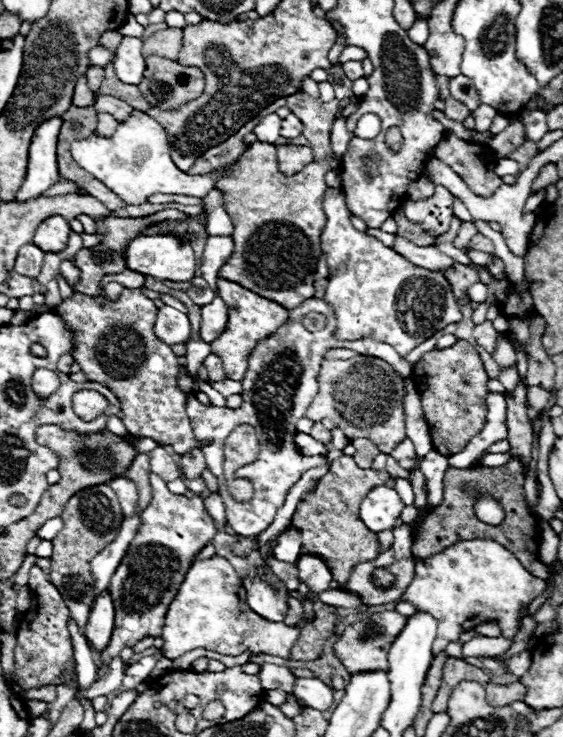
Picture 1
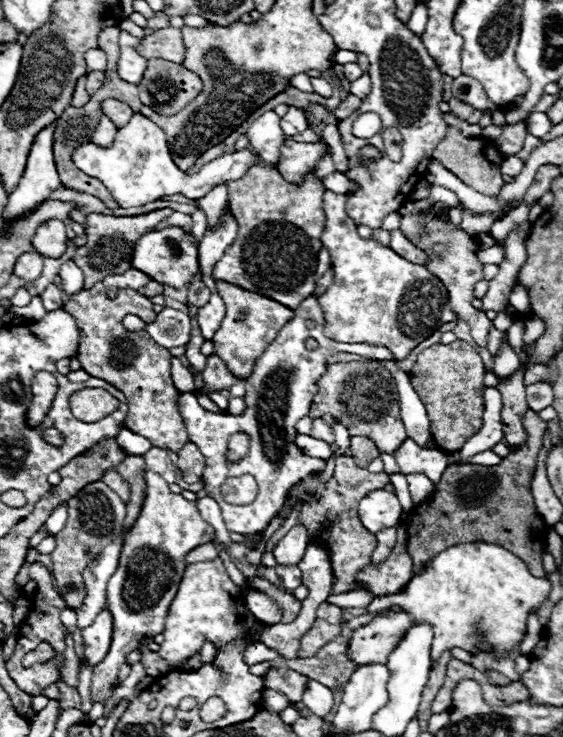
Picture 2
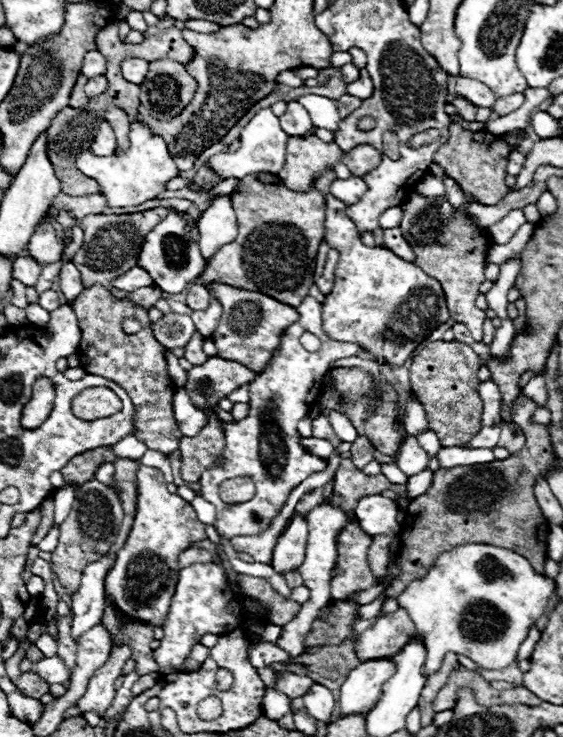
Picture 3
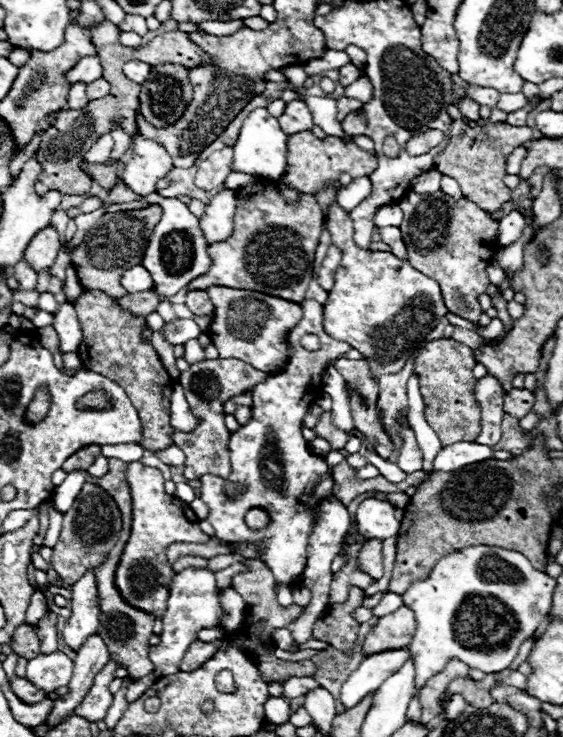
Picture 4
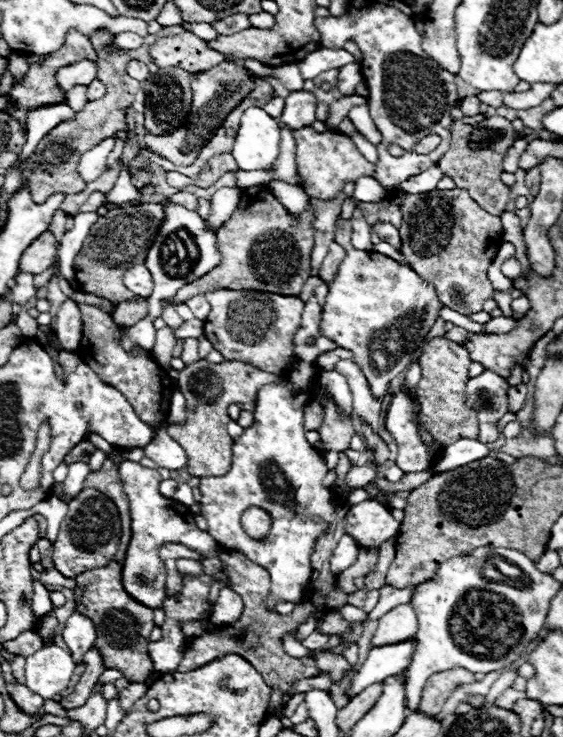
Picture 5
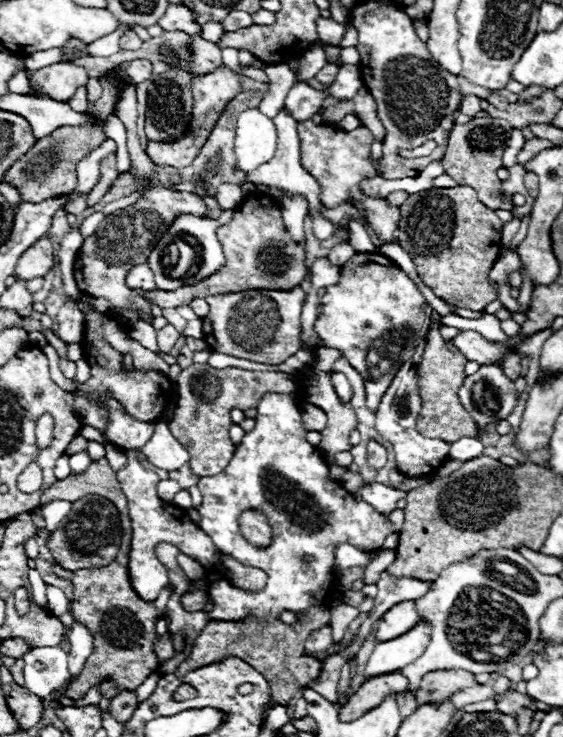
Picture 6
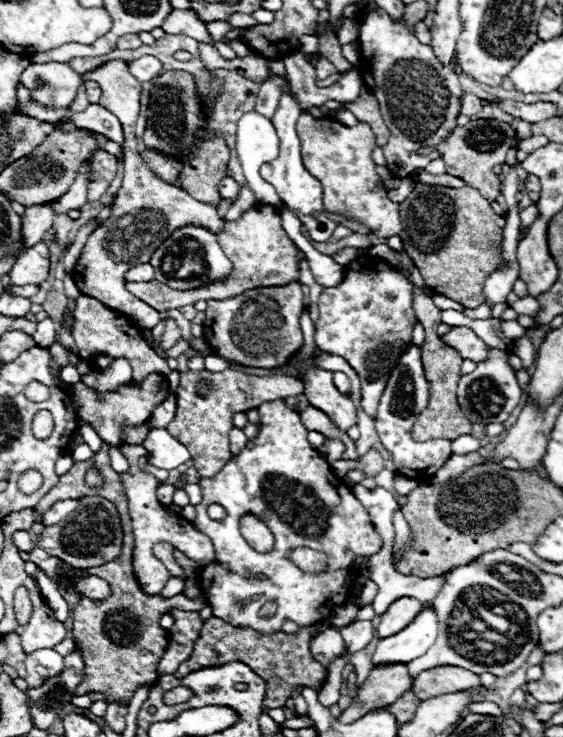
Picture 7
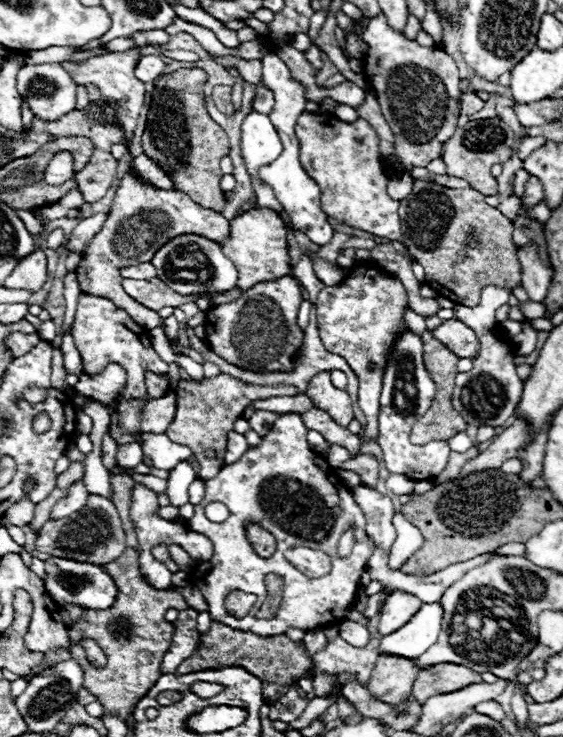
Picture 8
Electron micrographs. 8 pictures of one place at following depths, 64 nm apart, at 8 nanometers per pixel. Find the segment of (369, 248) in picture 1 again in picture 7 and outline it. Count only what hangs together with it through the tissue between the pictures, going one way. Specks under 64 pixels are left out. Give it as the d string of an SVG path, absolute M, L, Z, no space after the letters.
M356 256L346 268L344 278L334 288L324 288L318 300L320 318L316 322L316 346L338 354L358 372L362 382L362 408L376 416L380 396L398 356L412 344L412 330L418 322L414 314L412 284L388 262L376 256Z

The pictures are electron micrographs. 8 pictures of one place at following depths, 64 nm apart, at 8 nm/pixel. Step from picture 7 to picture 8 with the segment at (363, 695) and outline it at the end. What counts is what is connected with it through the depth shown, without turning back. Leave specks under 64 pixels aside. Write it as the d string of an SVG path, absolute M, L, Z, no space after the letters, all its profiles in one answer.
M380 656L366 688L380 702L398 704L412 694L412 684L418 672L420 668L414 666L414 660L404 660L396 656Z

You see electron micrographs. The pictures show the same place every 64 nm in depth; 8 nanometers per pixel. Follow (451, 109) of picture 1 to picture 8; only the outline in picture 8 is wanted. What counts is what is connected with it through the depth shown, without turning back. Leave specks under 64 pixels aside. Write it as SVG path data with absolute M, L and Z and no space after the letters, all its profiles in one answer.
M472 92L462 94L462 98L460 98L460 114L470 116L470 114L476 114L478 110L482 110L482 108L484 108L484 100L480 100L476 94L472 94Z

